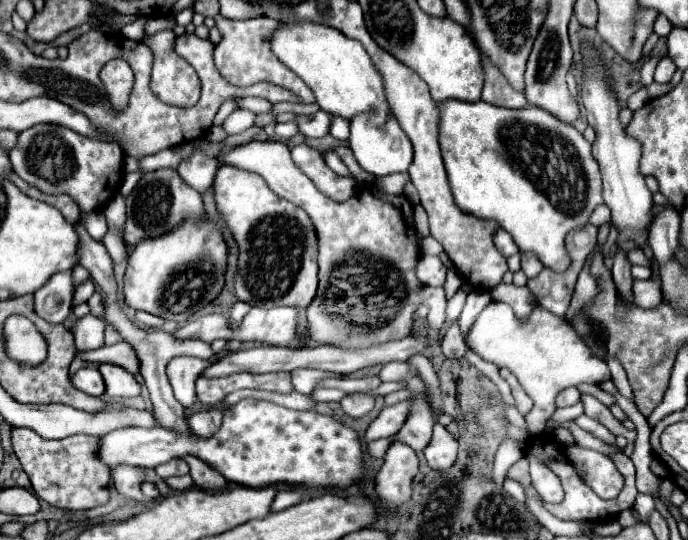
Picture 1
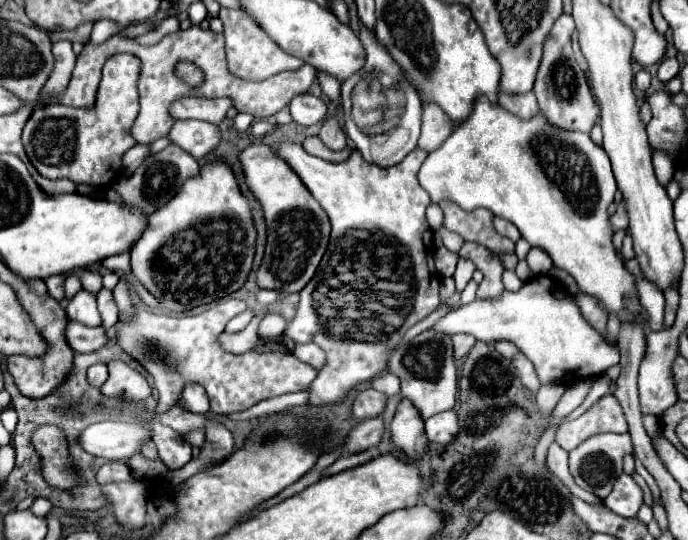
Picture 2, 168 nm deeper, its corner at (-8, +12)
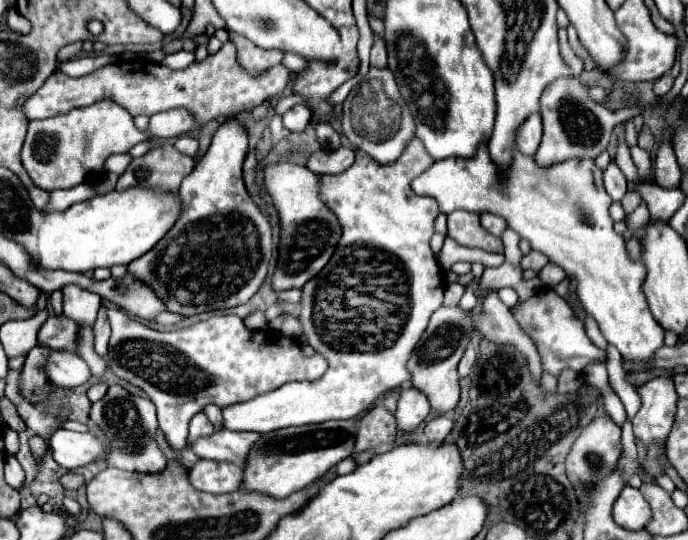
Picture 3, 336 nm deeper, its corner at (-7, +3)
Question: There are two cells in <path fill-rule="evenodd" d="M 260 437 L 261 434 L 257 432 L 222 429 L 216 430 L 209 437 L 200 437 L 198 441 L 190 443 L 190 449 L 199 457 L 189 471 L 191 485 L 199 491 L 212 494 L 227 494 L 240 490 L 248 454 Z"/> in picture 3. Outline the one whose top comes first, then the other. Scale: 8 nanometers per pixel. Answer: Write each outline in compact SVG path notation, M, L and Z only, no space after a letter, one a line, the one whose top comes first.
M216 430L209 437L190 443L194 455L210 461L229 462L244 470L248 454L261 434L248 431Z
M199 458L189 471L189 481L204 493L227 494L240 490L244 470L229 462Z

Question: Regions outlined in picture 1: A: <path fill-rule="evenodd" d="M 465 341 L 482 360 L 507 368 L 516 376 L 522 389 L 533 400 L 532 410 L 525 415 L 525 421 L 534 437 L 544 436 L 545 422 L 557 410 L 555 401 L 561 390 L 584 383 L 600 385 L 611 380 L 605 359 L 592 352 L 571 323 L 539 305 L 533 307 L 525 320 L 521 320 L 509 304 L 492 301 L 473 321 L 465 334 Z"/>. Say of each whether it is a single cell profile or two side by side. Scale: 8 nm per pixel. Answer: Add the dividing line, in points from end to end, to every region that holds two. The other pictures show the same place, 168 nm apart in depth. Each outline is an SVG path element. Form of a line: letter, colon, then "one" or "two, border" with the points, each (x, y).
A: one

